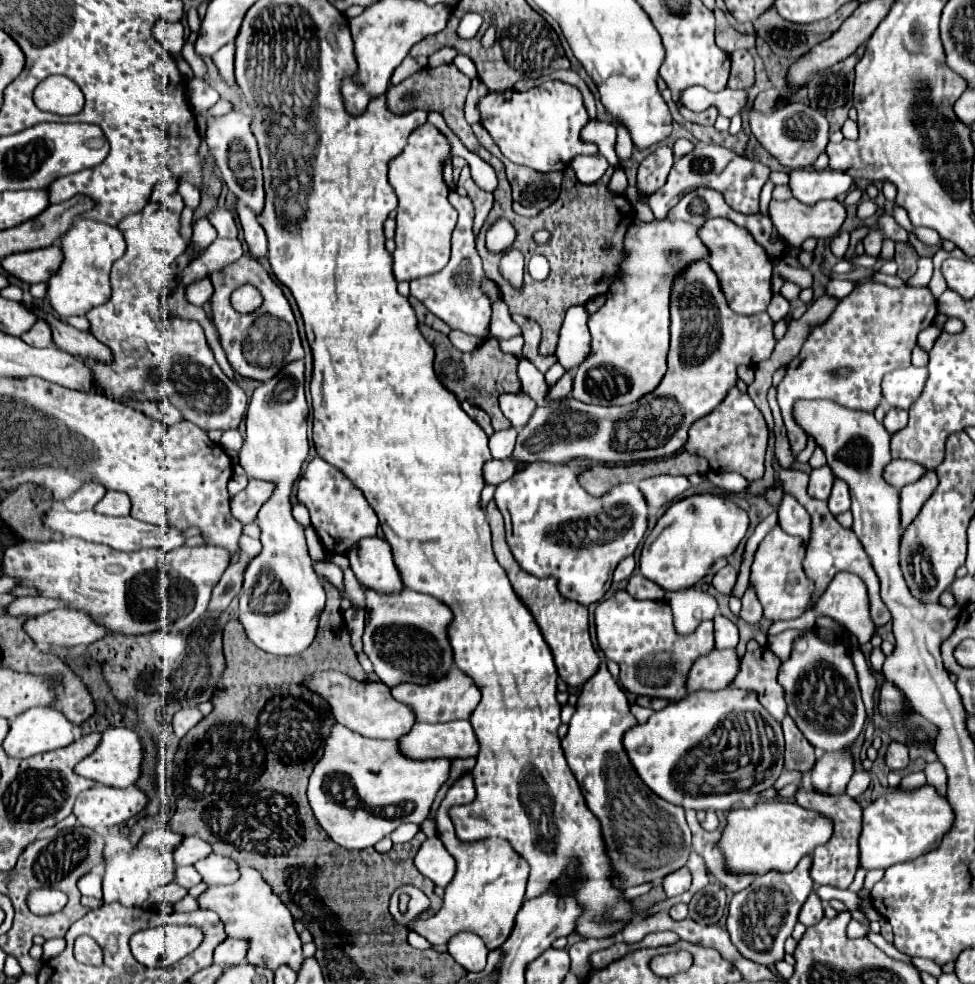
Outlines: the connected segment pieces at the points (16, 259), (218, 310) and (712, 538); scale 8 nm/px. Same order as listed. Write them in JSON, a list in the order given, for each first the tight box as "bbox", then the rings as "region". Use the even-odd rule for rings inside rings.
[{"bbox":[2,245,62,285],"region":[[[52,245],[48,249],[14,253],[2,259],[4,271],[28,285],[46,283],[58,271],[60,263],[62,263],[62,251],[58,245]]]},{"bbox":[210,255,304,381],"region":[[[242,255],[232,265],[210,275],[214,285],[214,295],[210,297],[210,307],[214,313],[214,325],[220,333],[222,349],[232,365],[232,369],[248,379],[270,381],[284,365],[298,361],[304,357],[304,349],[298,337],[298,327],[294,321],[294,313],[290,309],[288,299],[284,297],[280,285],[270,277],[270,273],[262,267],[262,263],[254,257]],[[240,285],[256,285],[262,295],[262,307],[256,313],[236,313],[230,303],[230,295]]]},{"bbox":[640,493,748,591],"region":[[[700,493],[684,497],[668,507],[668,511],[658,519],[650,535],[652,539],[644,543],[640,573],[666,591],[692,587],[708,573],[714,559],[734,553],[746,535],[748,523],[746,511],[720,495]]]}]

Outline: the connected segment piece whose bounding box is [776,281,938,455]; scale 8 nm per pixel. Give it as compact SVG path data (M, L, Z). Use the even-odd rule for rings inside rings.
M866 281L856 285L850 295L840 299L832 315L810 331L802 351L798 353L800 359L792 359L788 363L776 395L794 455L806 445L806 433L800 429L800 425L796 425L796 419L792 419L794 403L800 399L830 399L848 409L874 411L882 401L882 377L888 371L910 367L910 353L916 347L916 335L920 329L932 325L934 317L938 315L936 301L938 299L928 287L904 285L892 288ZM836 367L850 367L854 373L844 379L836 378L831 374Z

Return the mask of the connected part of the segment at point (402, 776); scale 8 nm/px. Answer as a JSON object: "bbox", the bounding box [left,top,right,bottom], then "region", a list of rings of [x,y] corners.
{"bbox":[308,725,450,849],"region":[[[334,725],[332,733],[324,741],[324,753],[310,775],[308,801],[314,811],[314,817],[332,841],[342,845],[344,849],[366,849],[390,835],[402,823],[422,825],[422,821],[428,819],[436,791],[448,779],[448,769],[450,759],[412,761],[398,751],[396,741],[366,739],[346,729],[344,725]]]}

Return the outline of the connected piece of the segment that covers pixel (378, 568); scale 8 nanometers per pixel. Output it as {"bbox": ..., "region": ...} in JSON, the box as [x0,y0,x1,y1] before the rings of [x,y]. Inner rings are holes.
{"bbox":[346,537,404,593],"region":[[[382,537],[360,539],[346,557],[364,589],[376,589],[376,593],[400,593],[404,589],[392,549]]]}

